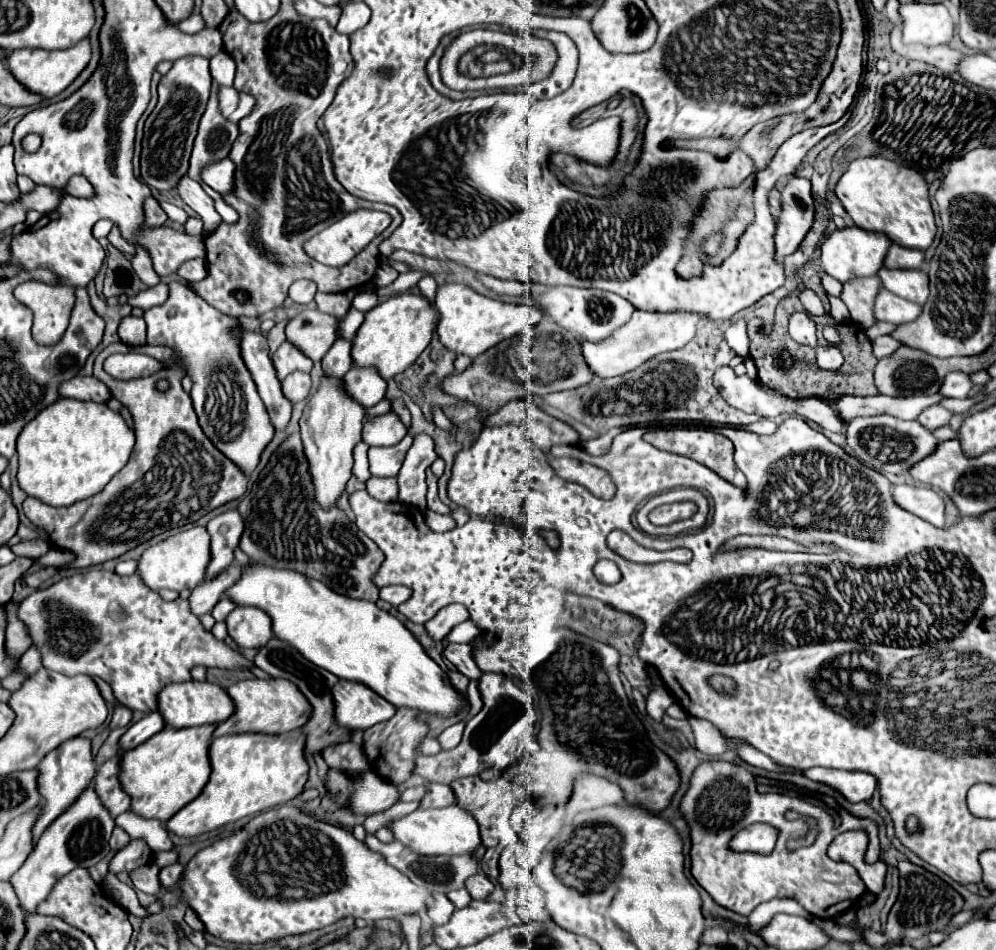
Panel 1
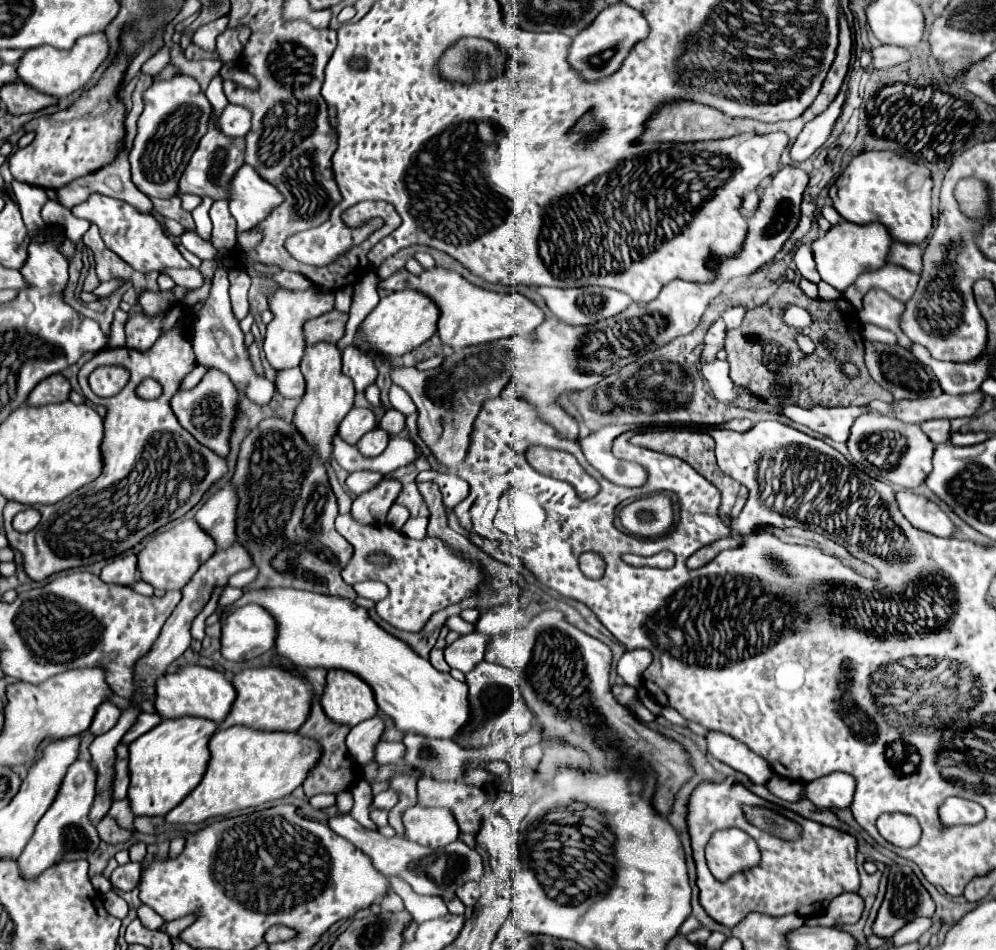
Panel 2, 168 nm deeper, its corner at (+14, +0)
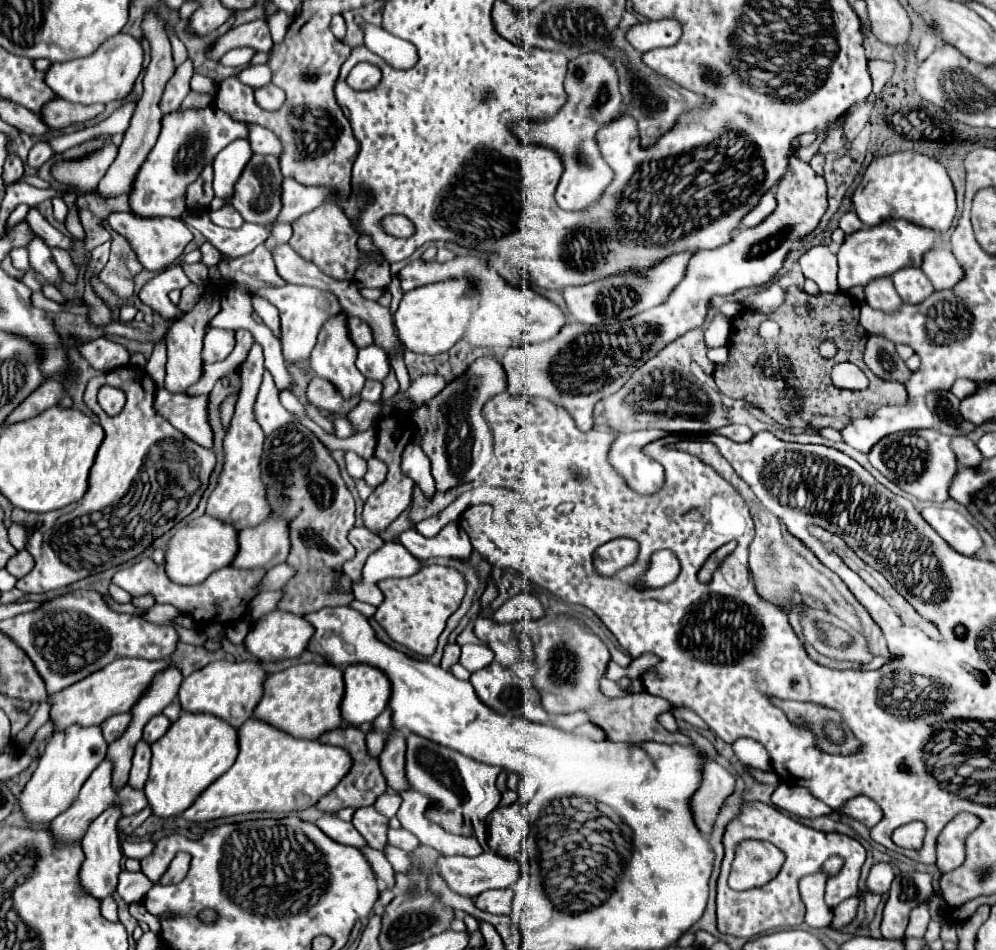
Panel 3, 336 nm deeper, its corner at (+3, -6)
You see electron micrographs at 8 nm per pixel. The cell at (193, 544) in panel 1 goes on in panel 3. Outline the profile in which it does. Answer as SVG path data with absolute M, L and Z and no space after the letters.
M210 515L196 517L188 525L182 525L166 547L166 571L176 583L202 583L212 571L232 565L238 551L238 529L230 523L220 523Z

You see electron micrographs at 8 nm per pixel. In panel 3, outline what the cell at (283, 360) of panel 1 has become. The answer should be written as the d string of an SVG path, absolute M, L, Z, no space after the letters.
M286 285L280 289L260 289L256 291L256 295L264 295L264 299L274 303L276 309L280 311L280 323L282 323L280 343L282 343L282 353L288 365L298 363L300 359L308 359L312 347L316 345L316 337L324 321L340 313L340 303L336 303L336 297L332 293L320 291L316 287L308 287L308 285Z

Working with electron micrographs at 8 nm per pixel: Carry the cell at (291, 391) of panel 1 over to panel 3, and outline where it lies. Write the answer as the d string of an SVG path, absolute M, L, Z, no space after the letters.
M314 377L310 383L308 383L308 389L306 389L306 397L318 407L318 409L324 409L328 413L336 413L336 415L346 415L350 413L362 399L356 395L352 399L344 399L336 387L322 379L322 377Z

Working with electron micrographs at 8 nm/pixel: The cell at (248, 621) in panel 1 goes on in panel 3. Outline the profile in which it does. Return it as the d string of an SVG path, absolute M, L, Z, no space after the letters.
M276 609L250 629L244 643L258 661L268 663L300 657L312 635L314 627L304 617Z

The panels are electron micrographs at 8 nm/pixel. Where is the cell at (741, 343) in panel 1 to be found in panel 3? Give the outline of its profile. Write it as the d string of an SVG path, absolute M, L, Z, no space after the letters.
M772 281L766 289L756 293L756 297L748 309L760 311L760 313L772 313L774 309L778 309L782 305L784 297L786 297L786 291L776 281Z

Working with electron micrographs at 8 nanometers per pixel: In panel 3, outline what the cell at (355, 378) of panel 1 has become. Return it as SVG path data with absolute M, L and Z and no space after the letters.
M370 345L358 351L358 361L356 367L360 369L360 373L366 379L376 379L382 381L388 371L390 371L390 363L388 363L388 353L384 353L382 347L378 345Z

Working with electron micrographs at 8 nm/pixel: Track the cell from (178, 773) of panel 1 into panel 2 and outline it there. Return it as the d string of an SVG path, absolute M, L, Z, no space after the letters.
M181 717L181 719L165 719L157 727L153 727L145 737L139 737L129 745L129 807L135 817L147 815L157 817L169 813L181 799L191 793L209 761L209 739L215 733L217 723L209 719Z

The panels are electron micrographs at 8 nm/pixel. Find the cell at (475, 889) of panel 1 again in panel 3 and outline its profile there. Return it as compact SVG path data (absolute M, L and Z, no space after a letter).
M512 889L484 891L484 895L478 895L474 899L478 909L494 913L494 915L510 915L512 913L512 901L514 901L514 891Z

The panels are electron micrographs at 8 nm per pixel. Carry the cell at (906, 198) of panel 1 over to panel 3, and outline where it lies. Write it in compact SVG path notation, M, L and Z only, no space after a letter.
M914 151L874 159L856 187L852 201L860 221L870 227L882 223L882 219L908 219L920 227L946 233L956 215L956 193L946 169L934 157Z

